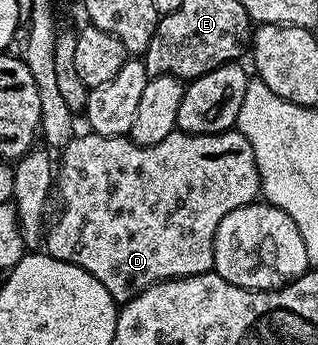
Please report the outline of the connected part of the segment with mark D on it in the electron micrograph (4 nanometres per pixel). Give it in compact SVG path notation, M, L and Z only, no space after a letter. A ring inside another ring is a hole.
M89 131L84 135L75 135L62 150L56 165L56 193L62 196L62 210L58 213L58 218L45 230L44 249L51 257L61 261L71 261L76 267L84 267L112 295L112 299L119 303L131 301L140 291L152 287L157 281L171 281L177 277L191 277L201 273L209 273L214 267L214 240L216 239L216 227L220 227L220 219L228 215L236 207L253 205L260 197L260 182L258 179L258 168L256 167L256 155L252 155L252 143L244 139L244 135L237 131L227 131L224 133L184 133L175 131L160 139L160 143L151 145L137 145L125 137L105 137L99 133Z

